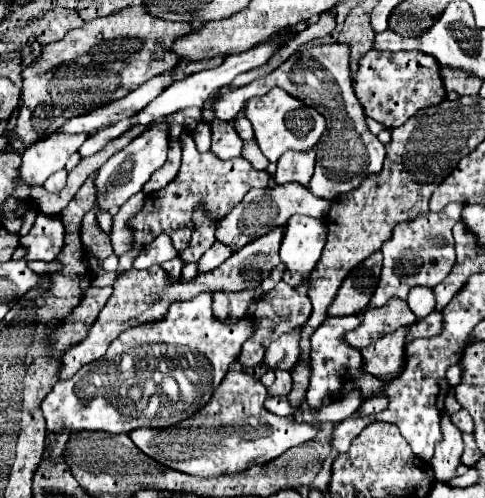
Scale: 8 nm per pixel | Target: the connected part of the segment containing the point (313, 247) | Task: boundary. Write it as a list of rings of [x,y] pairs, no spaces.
[[[291,217],[281,243],[281,263],[285,265],[283,281],[291,287],[301,285],[309,279],[321,251],[325,247],[325,223],[313,217]]]

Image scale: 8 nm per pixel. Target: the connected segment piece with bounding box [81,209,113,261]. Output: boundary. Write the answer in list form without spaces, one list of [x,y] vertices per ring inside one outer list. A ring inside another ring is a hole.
[[[93,209],[89,213],[85,213],[85,217],[81,221],[81,243],[85,245],[87,251],[95,253],[99,257],[99,261],[103,261],[105,257],[109,257],[113,253],[109,235],[99,229]]]

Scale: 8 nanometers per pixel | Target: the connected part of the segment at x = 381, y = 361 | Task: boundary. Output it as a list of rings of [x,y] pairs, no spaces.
[[[407,327],[397,329],[391,335],[385,335],[373,341],[369,347],[361,349],[361,357],[365,361],[365,373],[369,375],[391,375],[403,363],[403,341]]]

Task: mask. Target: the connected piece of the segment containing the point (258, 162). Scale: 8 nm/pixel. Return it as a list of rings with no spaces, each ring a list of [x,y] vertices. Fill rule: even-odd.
[[[245,141],[245,143],[243,143],[243,153],[241,153],[241,157],[247,159],[247,161],[249,161],[255,169],[259,169],[259,171],[267,169],[267,165],[269,165],[267,157],[263,157],[261,149],[257,149],[257,143],[255,143],[255,141]]]

